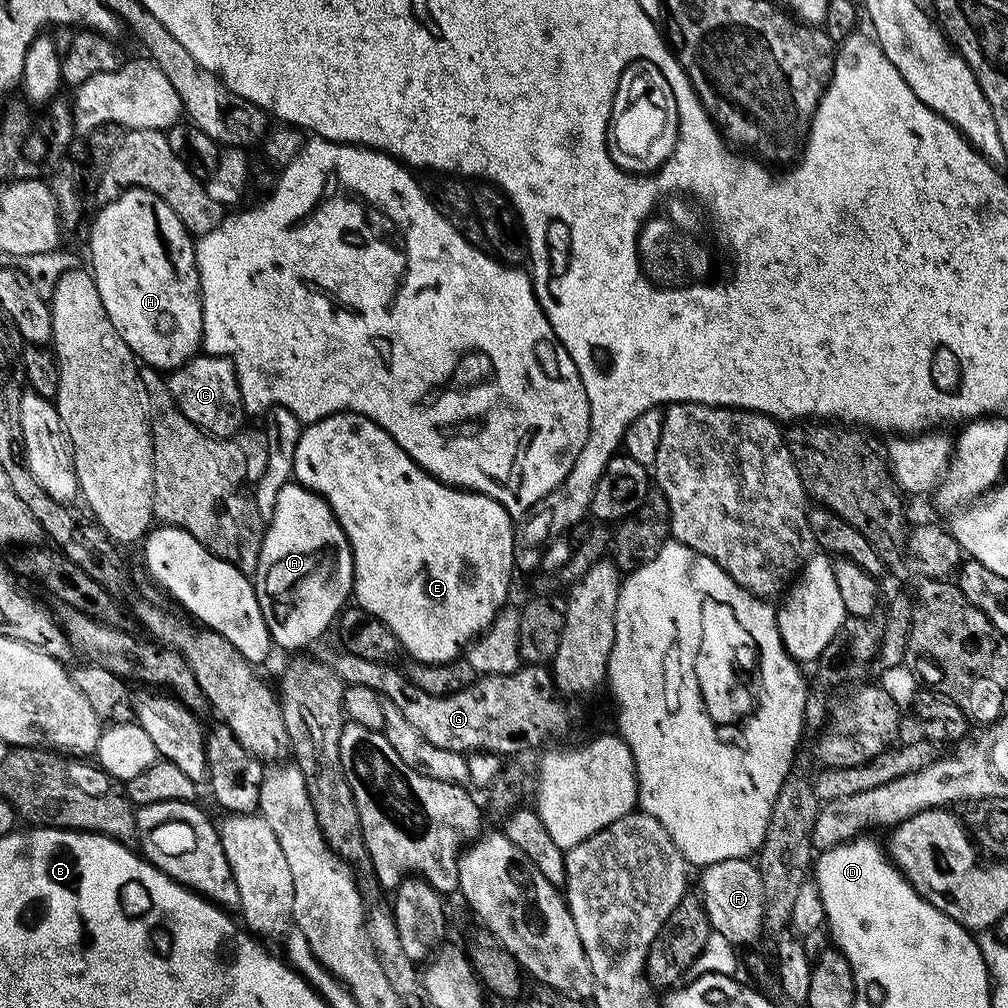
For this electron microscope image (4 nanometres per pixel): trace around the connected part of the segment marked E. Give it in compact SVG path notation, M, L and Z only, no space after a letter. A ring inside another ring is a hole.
M335 412L332 416L315 420L301 431L298 438L297 450L294 451L293 477L295 483L303 484L305 488L317 492L321 498L328 501L332 513L336 515L336 521L346 534L348 545L352 547L355 603L382 622L386 622L386 626L394 630L401 649L405 653L409 652L412 660L420 660L423 664L441 664L447 660L457 659L480 633L492 625L497 612L509 603L508 587L512 584L512 572L514 573L516 568L514 562L516 533L513 517L509 516L508 511L494 498L484 496L481 492L469 492L451 484L443 484L429 472L425 472L412 461L406 450L402 450L402 446L398 446L398 442L394 442L392 435L381 424L375 424L370 418L359 416L356 412Z

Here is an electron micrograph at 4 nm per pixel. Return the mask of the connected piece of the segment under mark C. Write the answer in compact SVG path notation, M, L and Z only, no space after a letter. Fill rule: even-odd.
M197 354L181 368L167 373L166 383L174 402L199 428L211 436L235 436L245 427L246 413L240 397L240 387L236 377L236 367L226 356Z

